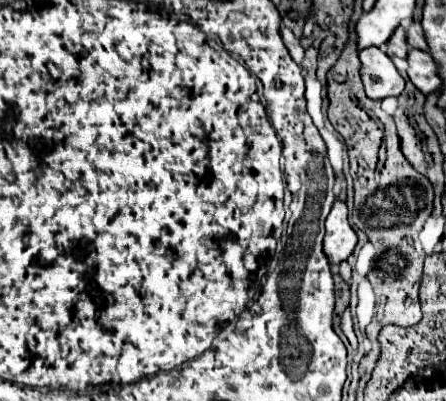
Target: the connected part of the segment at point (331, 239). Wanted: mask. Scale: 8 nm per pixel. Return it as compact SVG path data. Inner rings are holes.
M335 201L331 207L331 213L327 215L325 221L325 241L323 241L323 251L331 259L331 263L341 263L347 259L355 245L357 245L357 233L351 229L349 219L347 219L347 205L343 201Z

